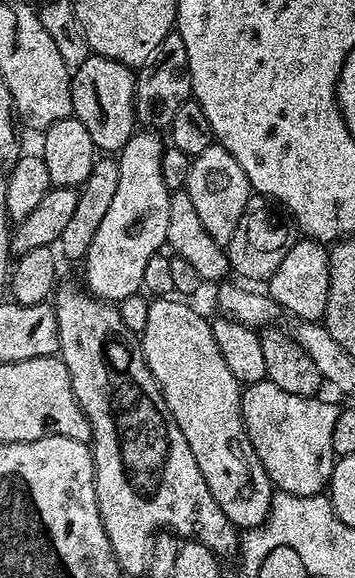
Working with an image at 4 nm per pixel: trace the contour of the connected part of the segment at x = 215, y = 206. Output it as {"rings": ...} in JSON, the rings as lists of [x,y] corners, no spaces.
{"rings":[[[213,142],[209,148],[202,150],[202,154],[192,157],[186,191],[190,194],[190,202],[194,202],[198,219],[210,233],[210,238],[227,246],[230,238],[234,238],[234,230],[238,230],[238,218],[242,218],[242,210],[246,210],[248,197],[254,192],[246,178],[246,170],[238,166],[238,158],[234,158],[234,154],[230,154],[230,150],[221,144]]]}

